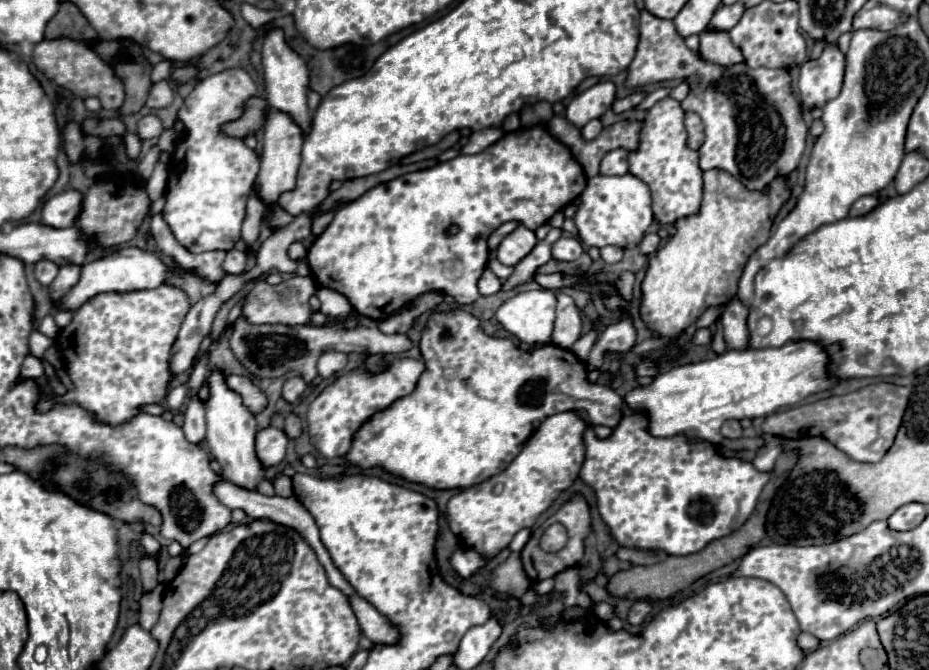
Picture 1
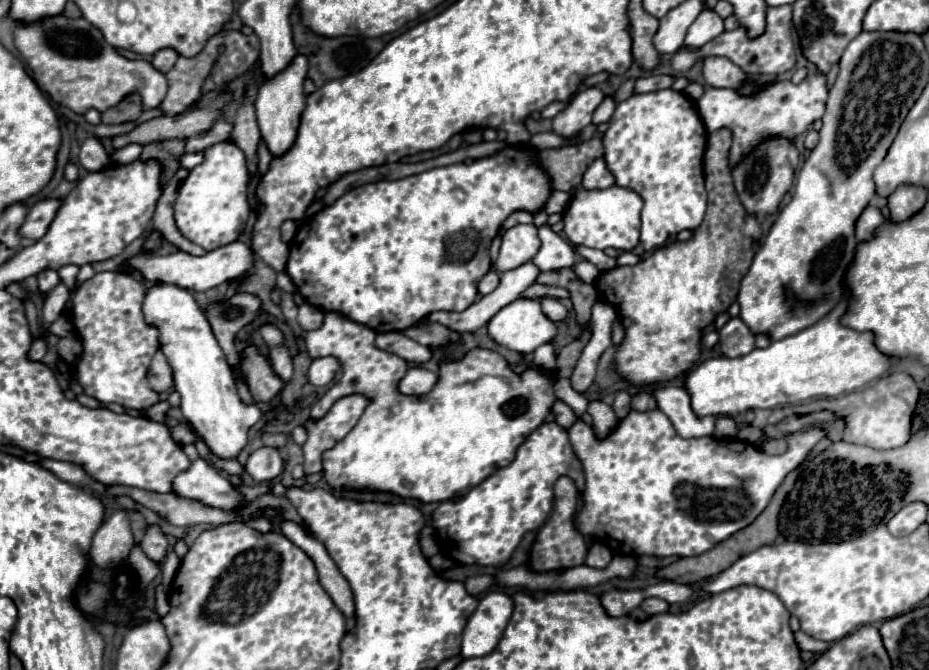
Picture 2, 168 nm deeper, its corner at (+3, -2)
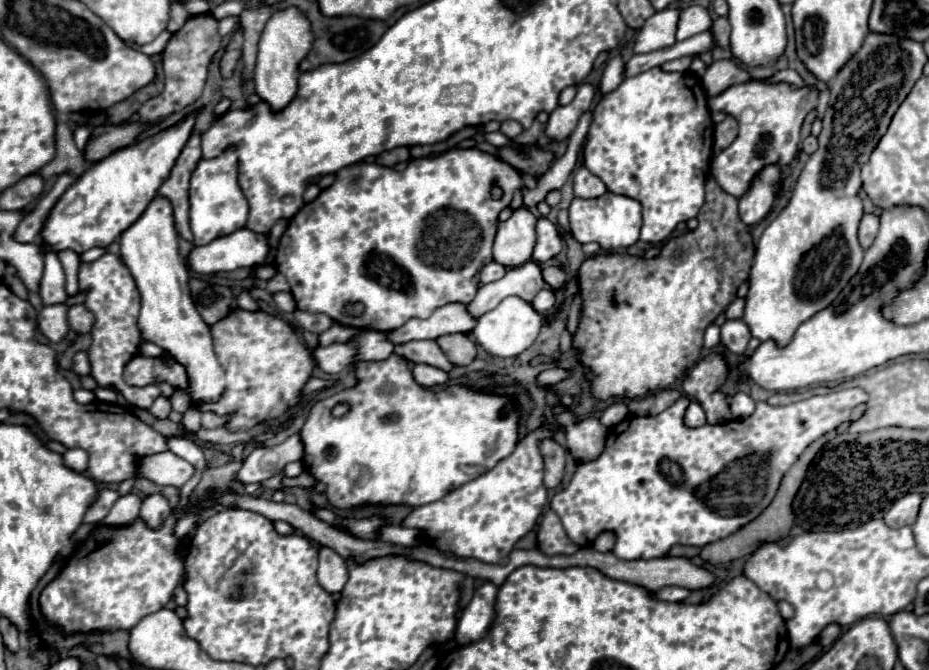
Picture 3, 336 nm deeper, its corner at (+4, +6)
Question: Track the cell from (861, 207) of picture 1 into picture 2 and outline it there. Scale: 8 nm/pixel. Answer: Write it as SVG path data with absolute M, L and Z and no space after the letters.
M868 206L868 208L862 212L862 216L858 218L858 222L856 222L856 238L858 238L858 242L868 242L868 240L872 240L876 228L882 226L882 224L884 224L884 216L880 214L880 210Z

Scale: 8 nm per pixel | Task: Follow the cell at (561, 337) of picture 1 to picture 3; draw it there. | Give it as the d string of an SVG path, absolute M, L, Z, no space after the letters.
M543 288L543 290L535 296L535 300L533 300L531 304L533 304L533 308L535 308L537 312L547 314L547 312L551 312L551 310L555 308L555 292L553 292L551 288Z

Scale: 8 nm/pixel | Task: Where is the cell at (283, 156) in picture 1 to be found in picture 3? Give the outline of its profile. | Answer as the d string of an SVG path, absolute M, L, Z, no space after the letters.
M297 8L277 10L269 18L259 40L259 54L255 66L255 92L263 102L271 106L273 112L281 112L295 98L297 80L301 76L299 64L311 50L311 44L313 44L313 34L309 20Z

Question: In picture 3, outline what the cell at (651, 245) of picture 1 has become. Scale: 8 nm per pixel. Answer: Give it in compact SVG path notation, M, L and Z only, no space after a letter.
M651 68L639 76L631 76L631 78L625 78L621 82L621 86L617 90L613 90L611 94L603 96L599 100L599 104L595 106L593 110L593 124L589 126L589 136L587 136L587 144L585 144L585 150L583 150L583 164L593 172L597 174L607 190L615 192L615 194L625 194L625 196L631 196L635 200L641 202L643 206L643 232L641 232L641 240L643 242L649 242L649 244L659 244L663 240L669 238L669 234L675 230L675 226L679 222L685 222L689 218L695 218L705 202L705 180L707 180L707 174L709 174L709 164L711 164L711 148L713 148L713 120L711 120L711 112L707 108L707 92L703 92L703 84L701 80L691 74L691 72L663 72L661 68Z

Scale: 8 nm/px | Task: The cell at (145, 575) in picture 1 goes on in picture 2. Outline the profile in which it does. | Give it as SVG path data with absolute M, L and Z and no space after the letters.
M150 524L146 528L146 534L144 534L140 546L142 546L142 550L146 552L146 556L150 560L156 560L160 564L164 560L164 556L166 556L168 540L166 540L166 534L160 530L158 524Z

